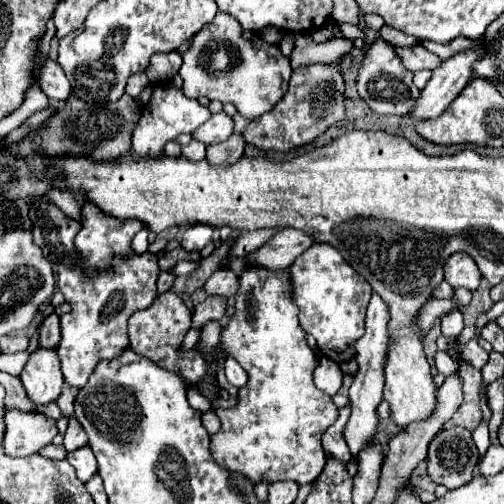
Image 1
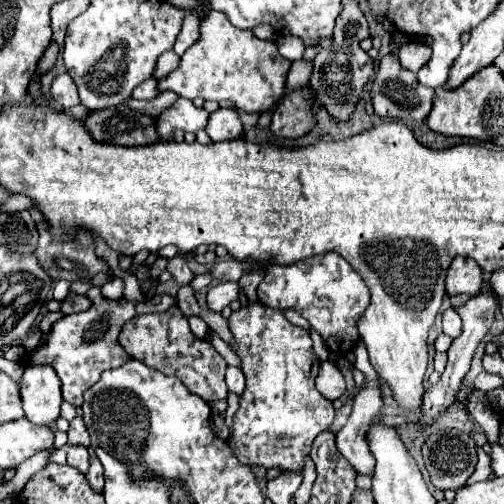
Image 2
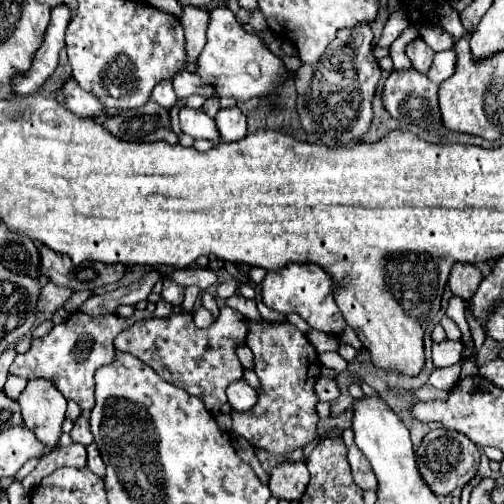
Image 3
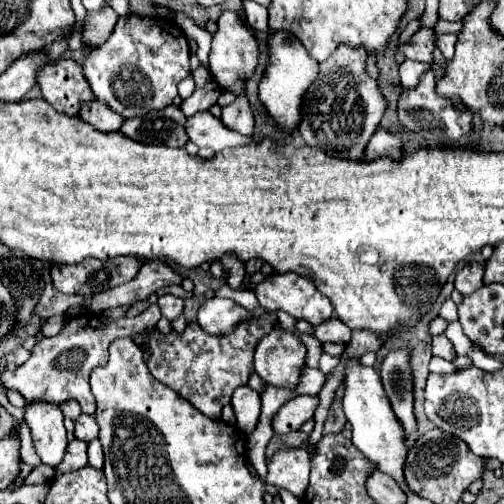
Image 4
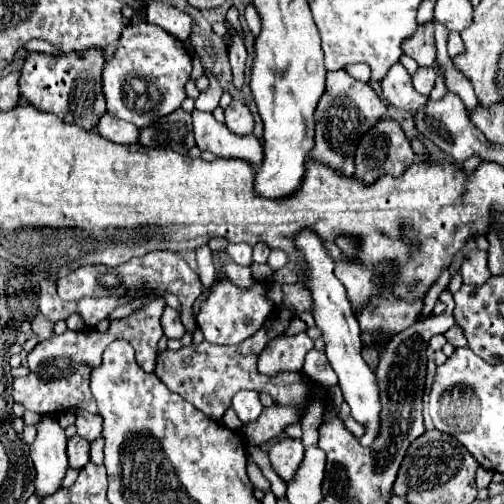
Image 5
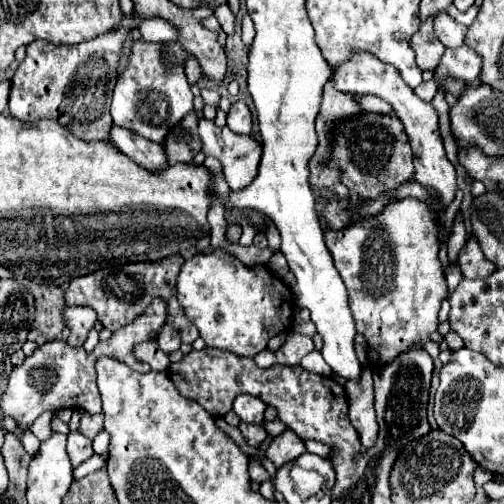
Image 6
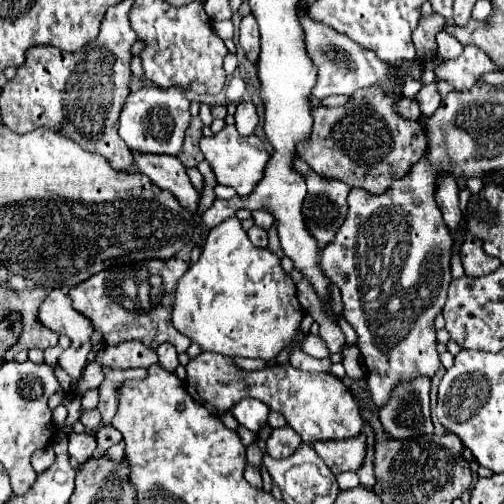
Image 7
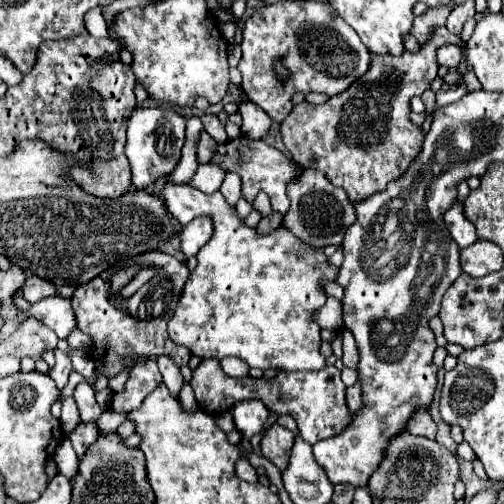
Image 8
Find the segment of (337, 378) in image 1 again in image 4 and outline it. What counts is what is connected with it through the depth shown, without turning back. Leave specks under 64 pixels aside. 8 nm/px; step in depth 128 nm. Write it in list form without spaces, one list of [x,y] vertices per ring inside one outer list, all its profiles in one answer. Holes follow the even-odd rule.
[[[296,396],[288,400],[272,418],[272,428],[276,434],[288,434],[292,430],[298,430],[306,420],[314,416],[314,410],[318,408],[318,396]]]

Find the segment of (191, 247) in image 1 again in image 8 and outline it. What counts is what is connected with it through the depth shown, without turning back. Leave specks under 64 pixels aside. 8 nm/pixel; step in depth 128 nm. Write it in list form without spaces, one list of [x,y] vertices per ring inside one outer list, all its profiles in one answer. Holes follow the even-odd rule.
[[[160,356],[160,358],[156,358],[156,364],[160,368],[160,374],[164,376],[164,384],[168,386],[168,390],[174,396],[178,396],[178,392],[180,392],[180,388],[184,384],[184,378],[182,378],[178,366],[174,364],[174,360],[170,356]]]

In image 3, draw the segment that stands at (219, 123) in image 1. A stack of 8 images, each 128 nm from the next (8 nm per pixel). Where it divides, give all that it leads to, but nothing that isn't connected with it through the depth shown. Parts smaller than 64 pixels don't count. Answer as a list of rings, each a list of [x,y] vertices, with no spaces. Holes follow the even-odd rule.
[[[224,108],[216,114],[214,122],[218,124],[220,140],[222,142],[236,142],[246,136],[246,118],[240,108]],[[218,120],[218,122],[216,122]]]

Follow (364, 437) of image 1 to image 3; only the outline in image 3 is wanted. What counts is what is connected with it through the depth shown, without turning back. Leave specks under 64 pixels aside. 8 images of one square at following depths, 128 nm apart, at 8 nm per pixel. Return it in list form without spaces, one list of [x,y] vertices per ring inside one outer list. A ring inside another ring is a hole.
[[[344,430],[342,432],[342,440],[348,448],[348,464],[352,468],[352,476],[354,482],[362,488],[362,490],[376,490],[376,476],[366,460],[366,456],[356,448],[354,444],[354,432],[352,430]]]

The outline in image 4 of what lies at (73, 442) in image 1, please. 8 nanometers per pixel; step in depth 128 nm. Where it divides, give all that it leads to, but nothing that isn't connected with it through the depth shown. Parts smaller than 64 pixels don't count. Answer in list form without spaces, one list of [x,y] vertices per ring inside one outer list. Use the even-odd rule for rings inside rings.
[[[80,414],[76,418],[76,430],[74,430],[74,436],[78,440],[84,440],[84,442],[92,442],[98,438],[98,424],[94,420],[94,416],[88,416],[88,414]]]

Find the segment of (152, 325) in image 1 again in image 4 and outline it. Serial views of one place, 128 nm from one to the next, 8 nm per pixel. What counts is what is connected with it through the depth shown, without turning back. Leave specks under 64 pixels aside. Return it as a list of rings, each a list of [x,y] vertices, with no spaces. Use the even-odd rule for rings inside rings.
[[[266,314],[258,320],[244,320],[236,332],[228,332],[228,336],[212,336],[200,328],[196,322],[188,322],[184,332],[168,332],[162,334],[158,328],[152,332],[144,332],[144,336],[132,336],[138,348],[148,350],[148,368],[156,380],[168,384],[172,390],[180,392],[192,406],[196,406],[208,418],[220,420],[222,406],[230,404],[230,396],[238,386],[248,382],[248,372],[254,368],[254,348],[256,342],[274,328],[276,318]]]

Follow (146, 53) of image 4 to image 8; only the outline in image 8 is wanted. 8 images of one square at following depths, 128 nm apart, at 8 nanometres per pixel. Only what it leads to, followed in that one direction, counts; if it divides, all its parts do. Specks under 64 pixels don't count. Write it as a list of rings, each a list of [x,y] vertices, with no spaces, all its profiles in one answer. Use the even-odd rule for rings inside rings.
[[[136,106],[132,110],[132,116],[128,118],[126,128],[126,156],[132,166],[132,184],[134,188],[148,188],[154,180],[166,176],[172,172],[180,160],[180,150],[184,146],[184,130],[186,130],[186,118],[170,108],[144,108]]]

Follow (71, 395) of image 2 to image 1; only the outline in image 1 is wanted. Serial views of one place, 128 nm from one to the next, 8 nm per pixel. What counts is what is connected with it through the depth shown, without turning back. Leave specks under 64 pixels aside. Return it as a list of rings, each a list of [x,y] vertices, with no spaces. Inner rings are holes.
[[[88,200],[82,202],[82,230],[76,234],[76,240],[74,240],[74,248],[76,248],[76,254],[80,256],[80,262],[76,262],[74,268],[58,268],[58,288],[72,310],[60,318],[62,342],[56,350],[60,354],[64,380],[74,388],[82,388],[88,382],[88,376],[92,374],[98,360],[114,358],[128,348],[128,318],[136,310],[148,308],[158,296],[158,290],[156,290],[156,280],[160,274],[158,256],[150,252],[134,254],[132,250],[132,238],[142,228],[144,224],[140,224],[138,220],[116,220],[114,216],[104,216],[100,208],[96,208],[94,204],[88,204]],[[88,268],[98,268],[96,276],[88,276],[86,274]]]

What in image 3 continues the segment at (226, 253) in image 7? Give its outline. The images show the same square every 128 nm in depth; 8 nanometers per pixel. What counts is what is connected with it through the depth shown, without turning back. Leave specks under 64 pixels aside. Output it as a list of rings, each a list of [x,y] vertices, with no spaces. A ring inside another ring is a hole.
[[[198,308],[192,316],[194,316],[194,324],[198,328],[208,328],[212,324],[212,316],[210,316],[210,312],[206,308]]]

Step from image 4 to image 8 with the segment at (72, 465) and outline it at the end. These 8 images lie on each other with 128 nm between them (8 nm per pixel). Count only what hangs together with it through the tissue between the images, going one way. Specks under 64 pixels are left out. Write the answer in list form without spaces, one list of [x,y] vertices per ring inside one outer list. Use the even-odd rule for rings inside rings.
[[[90,422],[90,424],[78,424],[76,430],[70,434],[70,440],[72,440],[72,446],[76,450],[78,456],[84,456],[86,448],[90,448],[98,438],[98,430],[96,430],[96,424]]]

